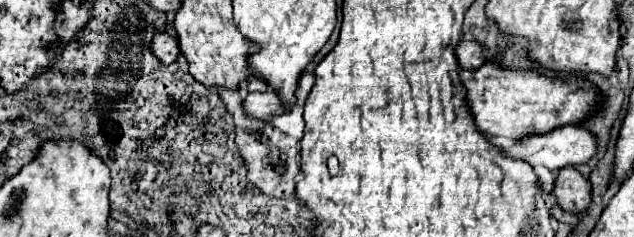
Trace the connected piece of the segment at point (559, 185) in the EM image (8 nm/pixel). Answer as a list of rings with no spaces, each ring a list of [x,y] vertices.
[[[565,166],[559,170],[553,186],[549,188],[549,194],[555,196],[557,204],[563,210],[581,214],[587,210],[591,202],[591,186],[585,176],[581,176],[573,166]]]

